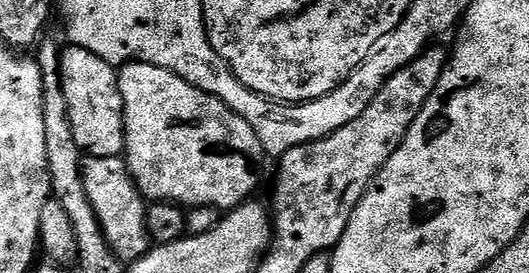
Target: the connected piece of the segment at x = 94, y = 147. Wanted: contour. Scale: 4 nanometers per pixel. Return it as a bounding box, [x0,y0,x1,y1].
[60,46,124,158]

